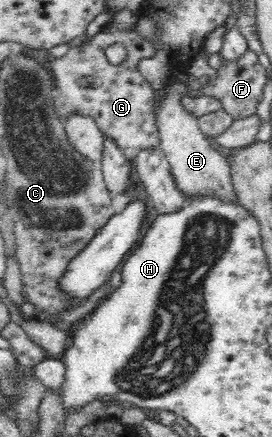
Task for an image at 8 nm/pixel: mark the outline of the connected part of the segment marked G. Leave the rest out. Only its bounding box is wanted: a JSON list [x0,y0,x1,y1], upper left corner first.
[49,26,159,162]

